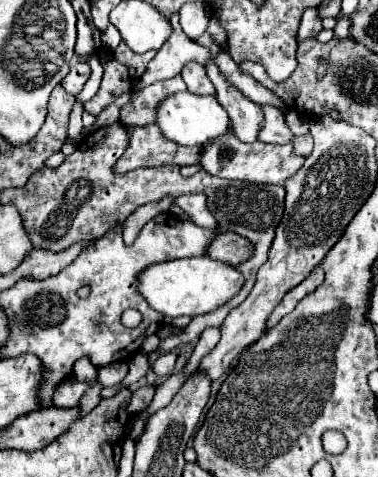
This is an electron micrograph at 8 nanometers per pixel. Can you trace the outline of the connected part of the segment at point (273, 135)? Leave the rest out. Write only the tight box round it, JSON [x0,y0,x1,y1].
[259,106,293,144]

